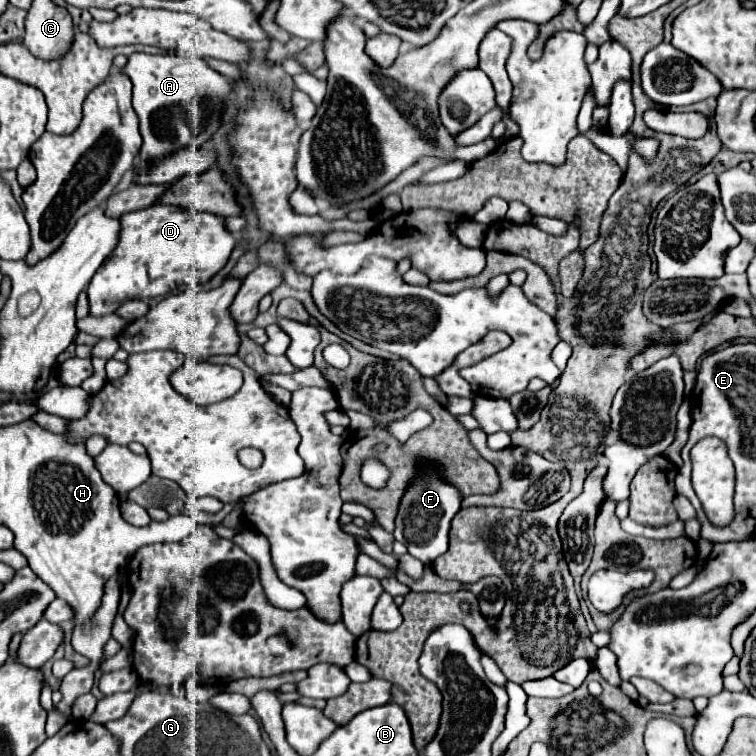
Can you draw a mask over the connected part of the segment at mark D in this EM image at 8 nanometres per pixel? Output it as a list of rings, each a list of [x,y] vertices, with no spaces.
[[[159,206],[121,216],[119,242],[107,262],[95,272],[87,286],[91,316],[111,314],[123,300],[147,300],[165,296],[187,284],[187,278],[209,282],[229,260],[235,238],[225,230],[223,218],[207,212],[189,214],[187,208]]]

